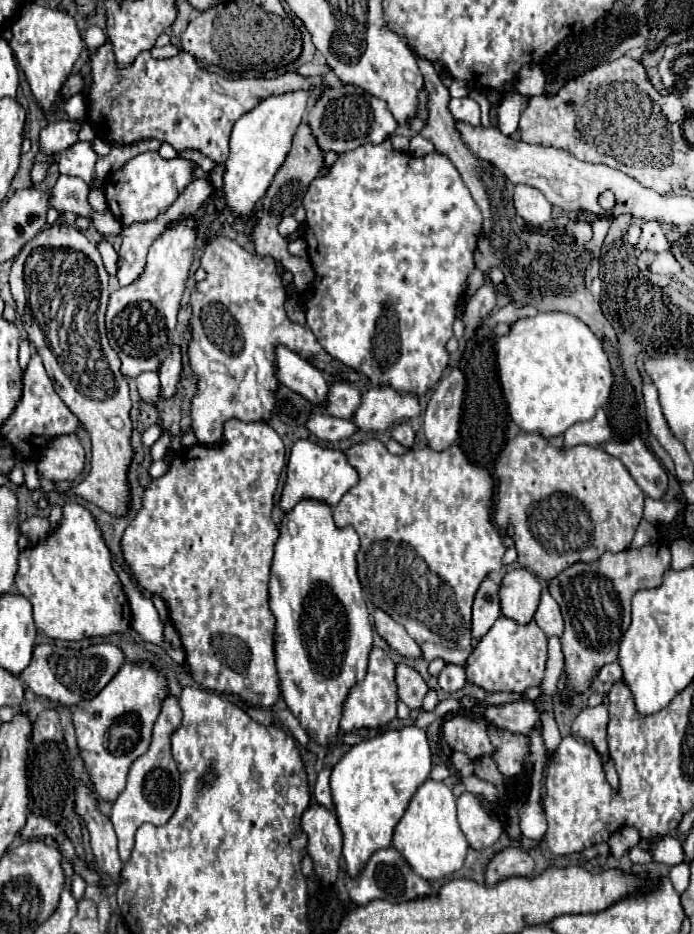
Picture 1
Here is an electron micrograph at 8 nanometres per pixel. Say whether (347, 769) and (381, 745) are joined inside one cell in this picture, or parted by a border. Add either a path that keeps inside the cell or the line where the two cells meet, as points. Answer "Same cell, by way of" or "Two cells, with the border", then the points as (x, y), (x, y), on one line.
Same cell, by way of (352, 760)

